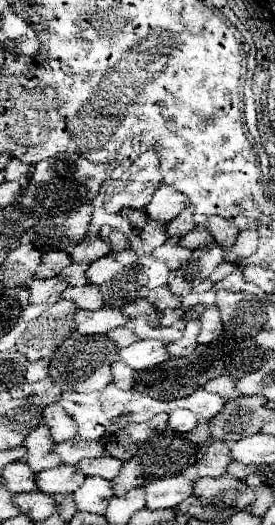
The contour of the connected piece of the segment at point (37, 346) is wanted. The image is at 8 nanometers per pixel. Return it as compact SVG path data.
M72 301L50 305L38 319L28 323L16 349L28 357L28 361L46 359L74 333L74 313L76 307Z

